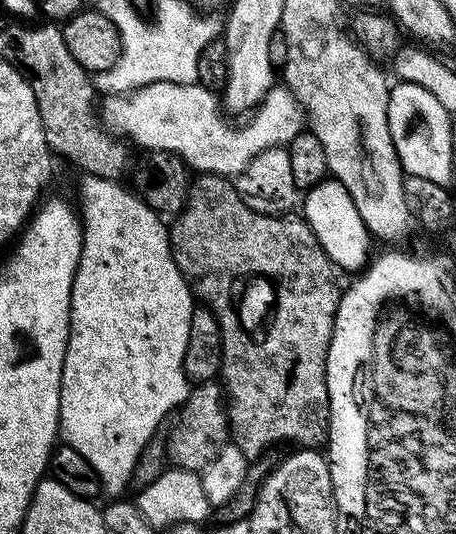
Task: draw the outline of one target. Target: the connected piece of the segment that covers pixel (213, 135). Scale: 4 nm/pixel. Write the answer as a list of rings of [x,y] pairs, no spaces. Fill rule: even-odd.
[[[153,82],[127,93],[111,92],[106,96],[108,98],[104,102],[102,99],[101,102],[101,117],[116,135],[130,140],[136,147],[138,147],[137,145],[144,146],[142,149],[147,152],[153,150],[173,152],[177,156],[181,156],[188,167],[195,172],[238,176],[261,152],[274,146],[286,147],[287,143],[293,140],[293,136],[302,134],[305,130],[303,107],[283,84],[272,86],[269,93],[263,97],[262,102],[246,119],[248,122],[244,126],[234,126],[233,123],[226,122],[223,119],[224,111],[221,109],[221,102],[216,91],[206,90],[204,86],[194,82],[189,84]]]

